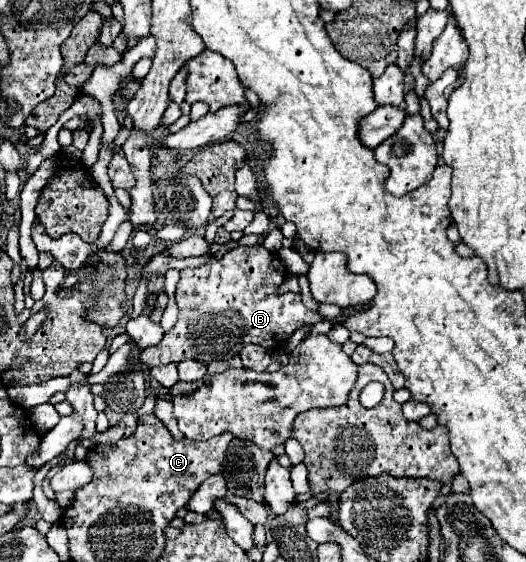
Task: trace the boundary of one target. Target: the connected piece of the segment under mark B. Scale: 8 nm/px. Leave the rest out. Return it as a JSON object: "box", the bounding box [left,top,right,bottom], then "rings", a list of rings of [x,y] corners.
{"box":[140,244,326,368],"rings":[[[262,244],[258,246],[240,246],[230,252],[226,252],[222,258],[210,258],[210,262],[198,266],[198,268],[184,268],[180,272],[180,282],[176,286],[176,304],[180,308],[178,322],[174,324],[172,330],[166,332],[164,340],[158,346],[146,348],[140,354],[142,364],[148,368],[160,366],[160,364],[178,364],[182,360],[200,360],[200,362],[212,362],[212,360],[230,360],[240,354],[240,350],[246,344],[258,344],[264,348],[282,348],[288,338],[302,326],[306,324],[318,324],[326,320],[320,312],[312,312],[302,304],[300,294],[294,292],[284,292],[280,294],[278,288],[286,280],[286,266],[278,258],[278,254],[268,252]]]}

